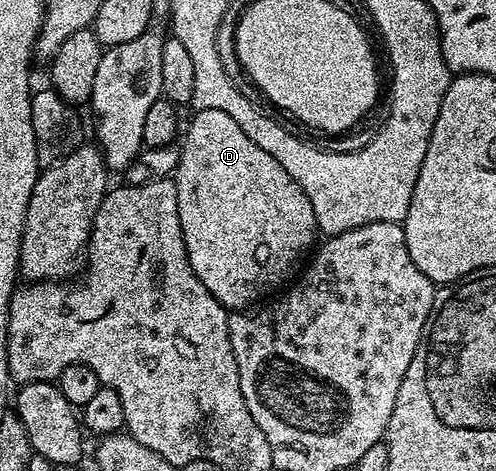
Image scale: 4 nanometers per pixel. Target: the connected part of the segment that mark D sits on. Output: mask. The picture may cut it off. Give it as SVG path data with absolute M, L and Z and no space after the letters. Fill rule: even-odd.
M209 108L195 110L192 115L191 123L188 126L186 123L183 142L181 138L179 167L173 175L185 252L197 280L209 288L222 306L231 312L246 310L278 291L288 281L286 278L298 264L299 257L316 245L313 204L309 204L309 196L301 192L297 180L293 180L269 152L257 148L227 113Z

